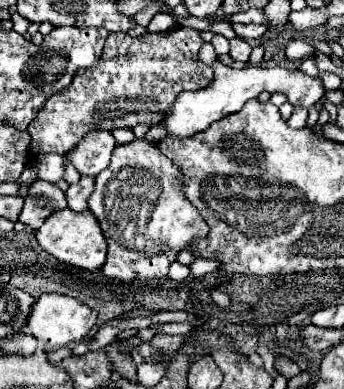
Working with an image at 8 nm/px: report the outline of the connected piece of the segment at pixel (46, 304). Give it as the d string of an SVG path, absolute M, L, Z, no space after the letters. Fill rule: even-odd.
M42 293L40 297L36 297L36 301L32 303L28 321L26 321L26 329L28 333L32 333L46 349L60 349L66 347L72 341L82 341L90 329L96 323L96 311L90 309L88 305L84 305L82 301L68 297L68 295L60 295L60 293Z

